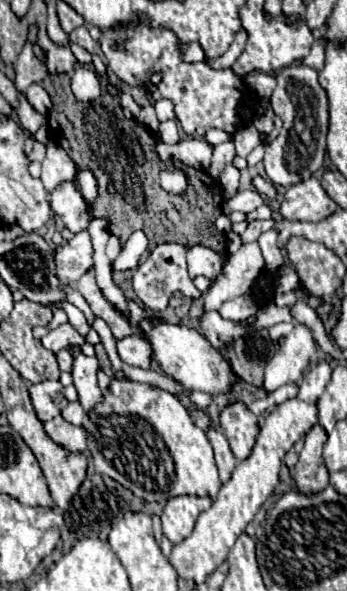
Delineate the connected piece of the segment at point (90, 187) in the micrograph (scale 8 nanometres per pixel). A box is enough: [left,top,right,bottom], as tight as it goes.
[76,169,98,203]

